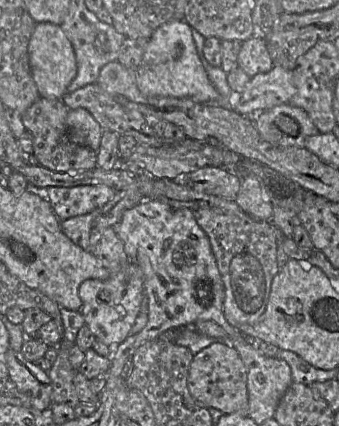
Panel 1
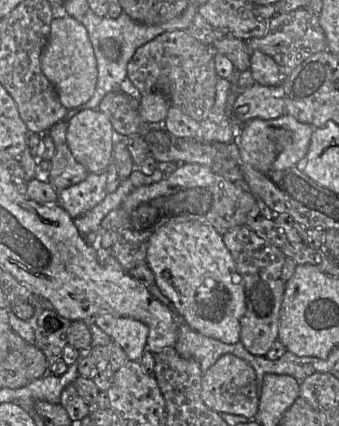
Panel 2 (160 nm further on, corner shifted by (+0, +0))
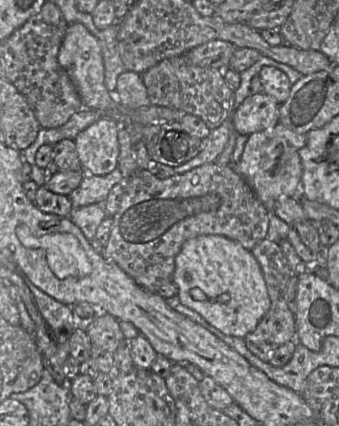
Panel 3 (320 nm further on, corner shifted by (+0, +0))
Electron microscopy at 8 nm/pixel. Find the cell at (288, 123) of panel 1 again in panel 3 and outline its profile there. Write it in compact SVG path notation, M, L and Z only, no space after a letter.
M281 123L248 136L240 161L233 166L268 212L273 211L278 199L300 194L303 167L299 150L306 142L307 135L296 133Z

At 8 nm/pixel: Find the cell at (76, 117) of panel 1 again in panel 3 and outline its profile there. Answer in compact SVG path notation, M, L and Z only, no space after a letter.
M101 117L74 139L79 160L86 173L105 176L118 166L120 124Z

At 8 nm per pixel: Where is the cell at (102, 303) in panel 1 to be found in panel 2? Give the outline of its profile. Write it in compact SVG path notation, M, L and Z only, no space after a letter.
M110 314L96 315L91 319L125 351L129 360L139 361L143 353L148 351L149 328L144 323Z

